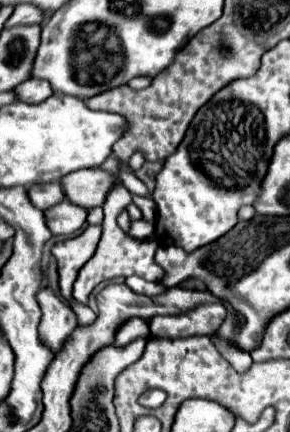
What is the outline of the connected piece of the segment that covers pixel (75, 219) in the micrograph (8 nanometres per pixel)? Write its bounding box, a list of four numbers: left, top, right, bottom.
[43,200,87,236]

